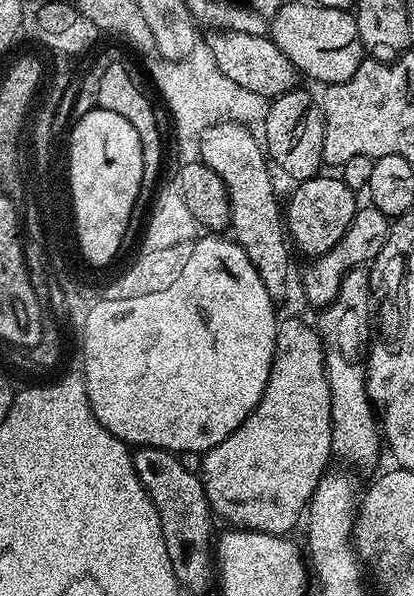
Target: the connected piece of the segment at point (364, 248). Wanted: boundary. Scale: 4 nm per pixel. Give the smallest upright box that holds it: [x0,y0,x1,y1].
[303,205,388,309]

